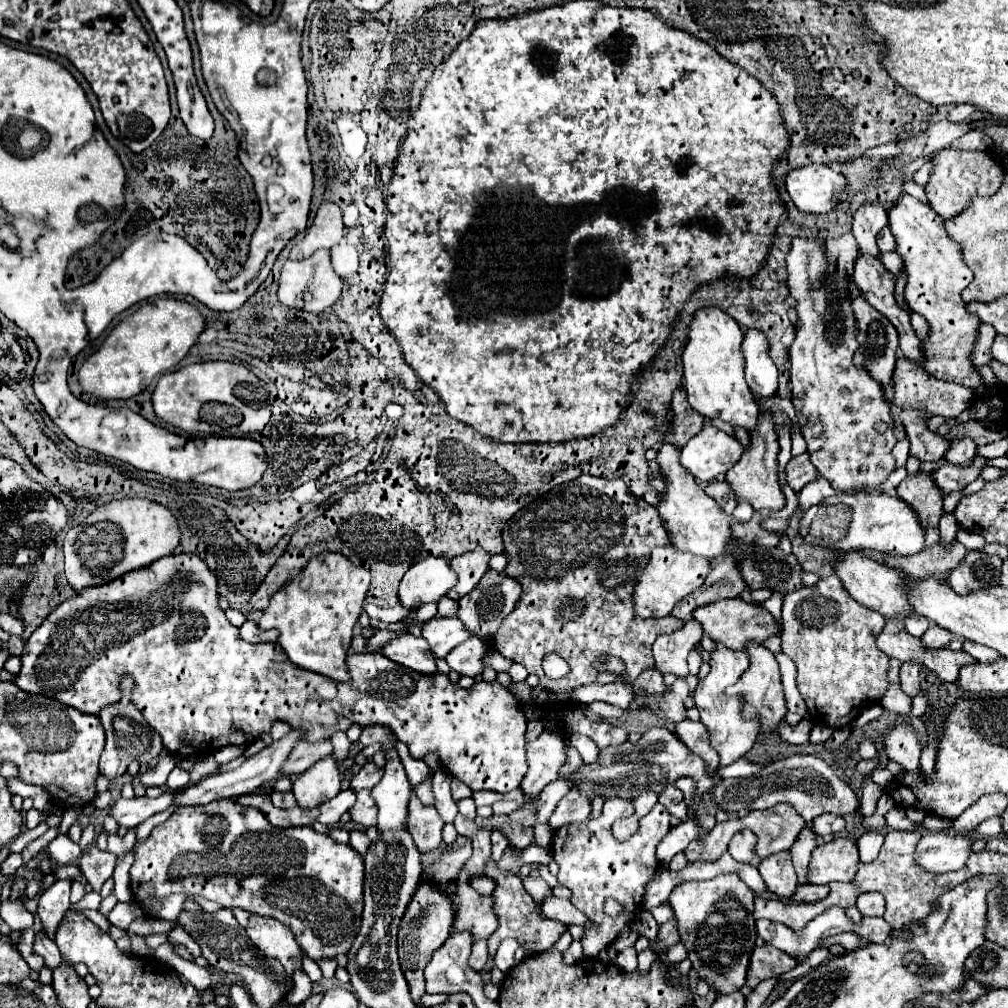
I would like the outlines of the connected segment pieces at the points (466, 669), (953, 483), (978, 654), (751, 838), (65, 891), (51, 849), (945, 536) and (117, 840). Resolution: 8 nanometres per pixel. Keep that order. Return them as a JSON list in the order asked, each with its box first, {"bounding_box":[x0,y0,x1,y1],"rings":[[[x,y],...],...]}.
[{"bounding_box":[446,637,484,677],"rings":[[[470,637],[456,649],[452,649],[446,655],[446,661],[450,669],[454,669],[460,675],[470,675],[476,677],[484,671],[484,639],[480,637]]]},{"bounding_box":[934,455,988,495],"rings":[[[976,455],[976,463],[972,463],[972,467],[952,467],[952,463],[946,463],[934,471],[934,481],[944,495],[950,493],[952,489],[964,489],[982,473],[986,463],[988,463],[988,457],[982,457],[982,455]]]},{"bounding_box":[962,641,1000,661],"rings":[[[964,641],[964,647],[962,647],[968,655],[972,655],[976,661],[994,661],[994,659],[998,659],[1000,657],[1000,653],[998,651],[994,651],[994,649],[988,649],[988,647],[984,647],[984,645],[980,645],[980,643],[972,643],[972,641]]]},{"bounding_box":[728,831,760,867],"rings":[[[740,831],[732,837],[730,845],[728,845],[728,853],[740,861],[740,863],[748,863],[748,865],[754,865],[758,867],[760,863],[760,857],[756,855],[756,835],[752,831]]]},{"bounding_box":[38,879,72,939],"rings":[[[60,879],[50,885],[38,899],[38,917],[50,939],[54,939],[56,927],[70,907],[70,887],[72,879]]]},{"bounding_box":[46,835,82,865],"rings":[[[58,835],[48,847],[46,847],[48,855],[52,861],[56,861],[58,865],[70,865],[70,863],[78,863],[82,849],[80,845],[76,845],[68,835]]]},{"bounding_box":[940,513,958,545],"rings":[[[942,513],[942,517],[940,517],[940,543],[944,543],[944,545],[950,545],[952,541],[954,541],[954,537],[956,537],[956,529],[958,529],[958,523],[956,523],[956,517],[954,517],[954,513]]]},{"bounding_box":[108,829,134,857],"rings":[[[128,829],[128,833],[124,837],[120,835],[110,835],[108,837],[108,851],[114,853],[116,857],[124,857],[126,853],[130,853],[134,847],[134,829]]]}]

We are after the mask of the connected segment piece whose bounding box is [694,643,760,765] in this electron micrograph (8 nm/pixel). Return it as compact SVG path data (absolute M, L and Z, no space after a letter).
M716 643L716 649L710 653L710 673L698 681L698 687L694 691L694 701L700 711L700 721L710 731L710 743L720 753L720 765L730 765L738 761L754 745L756 735L760 731L756 723L748 723L748 719L740 715L740 695L726 693L726 689L732 687L746 669L748 669L748 655L744 655L744 651L732 651Z

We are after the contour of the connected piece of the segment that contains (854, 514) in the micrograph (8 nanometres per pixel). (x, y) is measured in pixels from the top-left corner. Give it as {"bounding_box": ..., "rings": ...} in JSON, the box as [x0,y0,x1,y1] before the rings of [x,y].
{"bounding_box":[800,493,926,555],"rings":[[[836,493],[816,505],[810,515],[806,513],[802,517],[800,533],[806,541],[818,543],[824,549],[862,549],[890,555],[914,555],[924,549],[926,541],[926,529],[922,527],[916,511],[912,511],[912,507],[908,507],[908,503],[904,503],[896,493]]]}

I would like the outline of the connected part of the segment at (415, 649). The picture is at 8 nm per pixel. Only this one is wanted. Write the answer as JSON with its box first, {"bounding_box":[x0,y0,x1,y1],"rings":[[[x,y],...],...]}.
{"bounding_box":[380,635,438,675],"rings":[[[402,635],[390,641],[386,647],[382,647],[380,653],[412,671],[420,671],[422,675],[434,675],[438,671],[436,659],[428,643],[424,643],[424,639],[414,635]]]}

